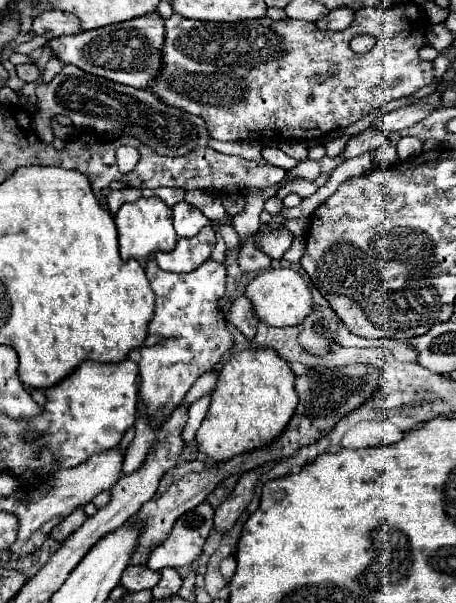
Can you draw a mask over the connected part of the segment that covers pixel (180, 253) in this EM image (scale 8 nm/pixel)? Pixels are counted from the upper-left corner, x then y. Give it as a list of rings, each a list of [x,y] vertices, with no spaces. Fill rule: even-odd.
[[[207,225],[191,239],[177,239],[177,245],[171,253],[155,253],[155,259],[163,271],[189,273],[209,259],[213,247],[215,247],[215,229]]]

